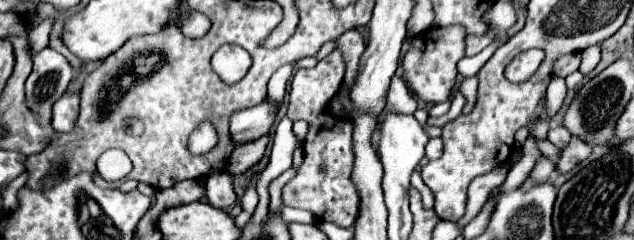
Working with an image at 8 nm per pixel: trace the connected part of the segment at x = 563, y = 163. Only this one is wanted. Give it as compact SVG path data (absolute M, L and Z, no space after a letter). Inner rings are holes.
M577 137L571 139L571 143L561 149L557 161L555 161L555 173L557 175L565 175L569 173L571 169L575 169L583 159L589 157L589 145Z

